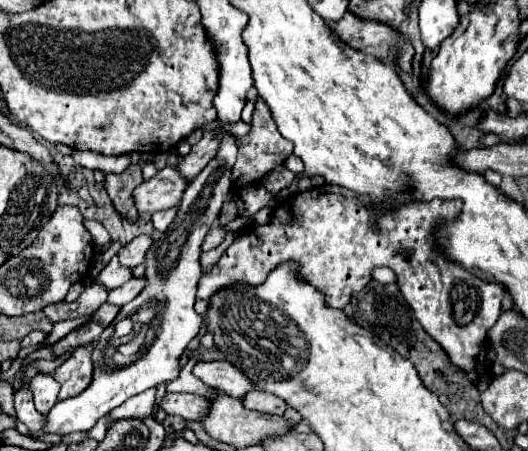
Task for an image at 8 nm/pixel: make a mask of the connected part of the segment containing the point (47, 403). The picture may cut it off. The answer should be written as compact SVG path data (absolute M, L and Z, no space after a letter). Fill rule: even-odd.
M41 373L33 379L33 395L39 413L43 415L49 413L49 409L57 403L57 393L59 393L59 385L51 375Z

